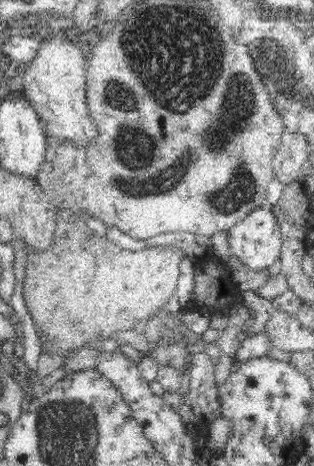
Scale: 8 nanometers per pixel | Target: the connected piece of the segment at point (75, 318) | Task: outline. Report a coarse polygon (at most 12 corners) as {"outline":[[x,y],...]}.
{"outline":[[80,227],[31,251],[24,299],[51,354],[158,314],[188,254]]}

